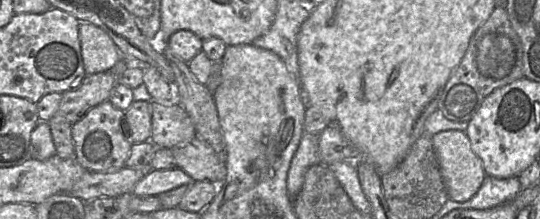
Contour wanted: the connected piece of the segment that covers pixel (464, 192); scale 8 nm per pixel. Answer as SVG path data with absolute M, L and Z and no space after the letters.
M441 131L431 136L431 140L449 198L460 203L470 200L486 174L466 133Z

